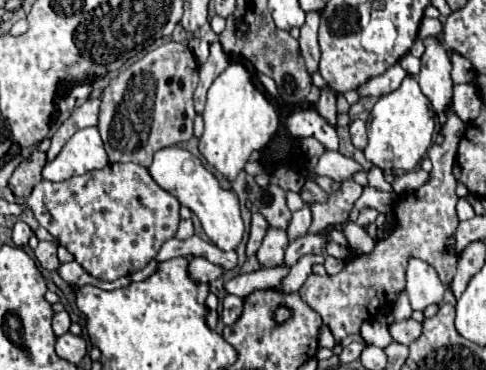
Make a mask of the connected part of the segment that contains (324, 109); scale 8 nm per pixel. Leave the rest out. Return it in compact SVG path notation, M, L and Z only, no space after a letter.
M331 86L321 88L321 98L319 98L319 102L315 104L315 110L317 110L321 116L325 116L331 124L335 124L337 110L335 110L335 92L331 90Z

